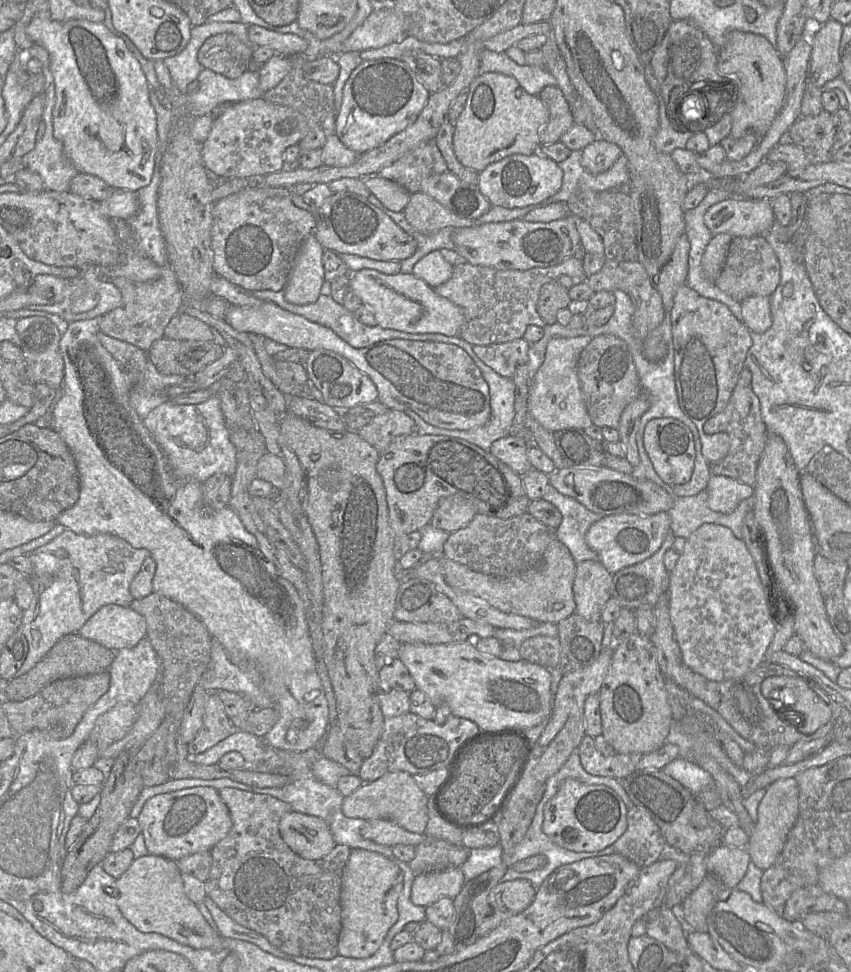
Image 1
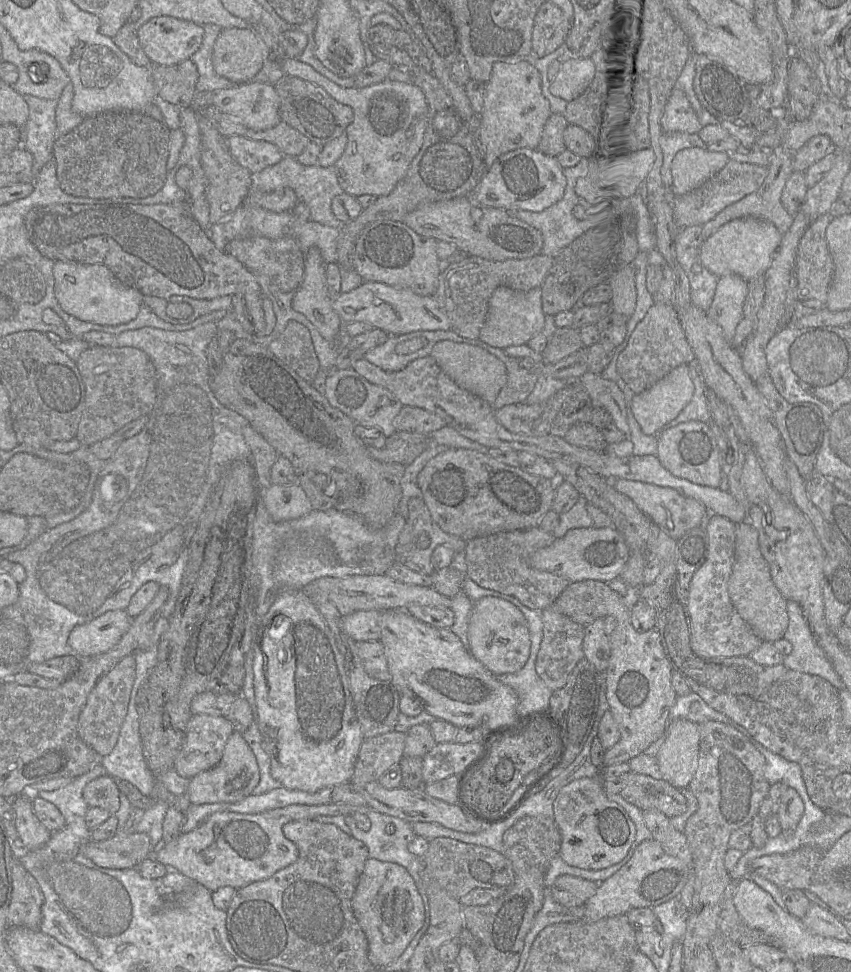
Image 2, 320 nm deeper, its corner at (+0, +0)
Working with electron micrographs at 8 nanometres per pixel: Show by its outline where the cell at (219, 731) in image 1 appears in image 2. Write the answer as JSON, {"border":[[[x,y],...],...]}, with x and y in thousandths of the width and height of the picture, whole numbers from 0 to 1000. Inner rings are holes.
{"border":[[[226,736],[219,748],[216,766],[206,781],[203,791],[209,797],[226,801],[233,795],[253,789],[274,753],[274,747],[266,738]]]}

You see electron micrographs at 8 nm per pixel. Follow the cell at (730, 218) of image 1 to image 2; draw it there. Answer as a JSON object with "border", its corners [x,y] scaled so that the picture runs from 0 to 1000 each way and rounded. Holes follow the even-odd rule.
{"border":[[[864,225],[847,233],[826,248],[821,258],[823,271],[843,285],[865,282],[879,290],[899,282],[919,244],[920,241],[908,230],[895,225]]]}

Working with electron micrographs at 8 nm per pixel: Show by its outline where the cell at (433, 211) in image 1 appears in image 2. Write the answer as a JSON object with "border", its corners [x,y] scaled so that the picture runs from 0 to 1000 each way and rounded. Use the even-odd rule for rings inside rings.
{"border":[[[613,61],[604,65],[582,64],[576,81],[571,84],[569,108],[564,116],[564,145],[569,151],[569,168],[575,174],[590,158],[610,152],[630,153],[647,111],[644,102],[637,96],[635,74],[622,63]]]}

